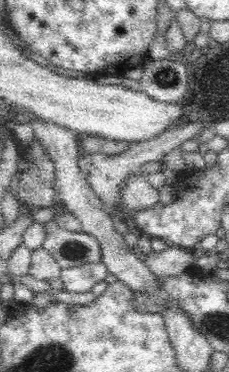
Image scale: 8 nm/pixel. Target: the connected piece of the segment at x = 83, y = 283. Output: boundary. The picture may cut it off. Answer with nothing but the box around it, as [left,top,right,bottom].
[60,264,107,292]

